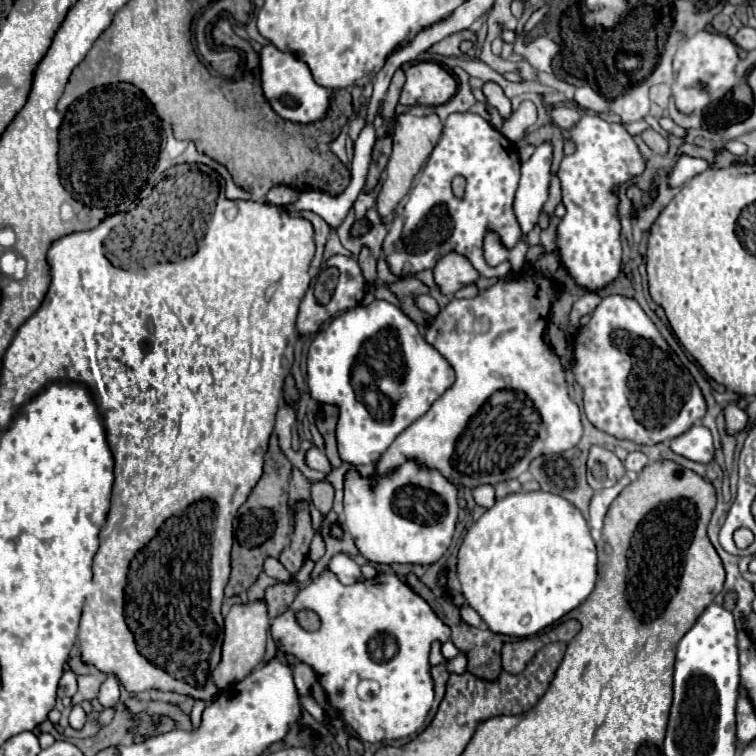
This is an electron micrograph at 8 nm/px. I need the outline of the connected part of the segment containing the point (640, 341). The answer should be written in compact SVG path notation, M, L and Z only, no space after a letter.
M608 295L590 315L586 327L578 329L572 337L574 343L574 377L584 389L584 413L590 423L616 439L630 439L640 445L654 445L668 441L688 431L706 413L704 397L688 371L680 365L680 359L670 351L660 331L654 327L642 307L628 297Z

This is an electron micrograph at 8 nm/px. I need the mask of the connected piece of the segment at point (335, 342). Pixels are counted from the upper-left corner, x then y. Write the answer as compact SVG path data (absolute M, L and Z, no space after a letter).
M374 299L368 307L354 307L334 317L308 349L308 389L314 401L338 407L336 441L340 459L352 467L368 465L390 447L390 443L416 419L420 419L436 399L456 381L452 365L420 335L416 323L400 307Z

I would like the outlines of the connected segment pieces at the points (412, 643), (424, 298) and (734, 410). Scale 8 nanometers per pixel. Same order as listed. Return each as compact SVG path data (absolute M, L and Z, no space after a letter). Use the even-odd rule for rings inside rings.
M330 571L318 575L308 583L292 601L288 611L272 621L272 637L280 651L292 653L298 661L308 663L328 693L328 701L338 709L344 721L356 731L362 741L382 741L411 736L424 727L428 712L434 702L434 685L430 675L429 653L434 641L448 641L450 627L434 613L434 609L404 581L390 571L380 571L372 579L360 579L354 585L342 585ZM300 609L310 609L320 617L318 631L306 631L296 621ZM370 679L380 685L380 691L370 699L360 699L356 687L360 681Z
M416 295L416 297L414 297L414 303L416 303L416 307L418 307L420 311L428 313L430 317L434 317L434 315L440 311L438 303L436 303L430 295Z
M732 403L724 409L724 417L726 417L726 429L728 429L728 433L736 435L736 433L740 433L748 425L746 411L740 409L740 407L736 407L736 405L732 405Z

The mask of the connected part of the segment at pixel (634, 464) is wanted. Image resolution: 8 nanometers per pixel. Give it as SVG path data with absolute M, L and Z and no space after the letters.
M642 451L630 453L630 455L626 457L626 461L624 461L624 467L626 467L628 471L636 471L636 473L640 473L646 465L648 465L648 457L646 457Z

